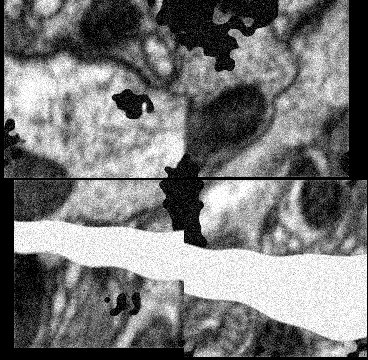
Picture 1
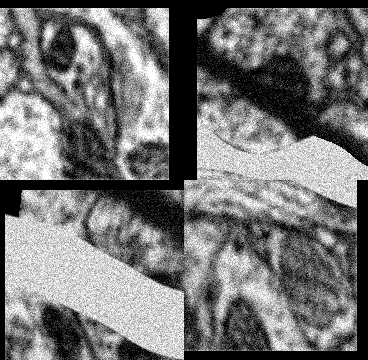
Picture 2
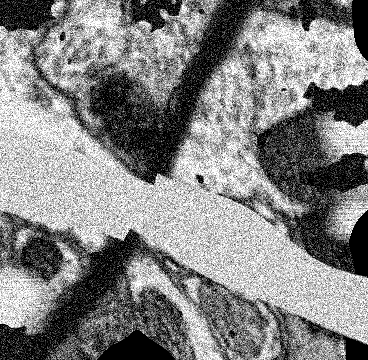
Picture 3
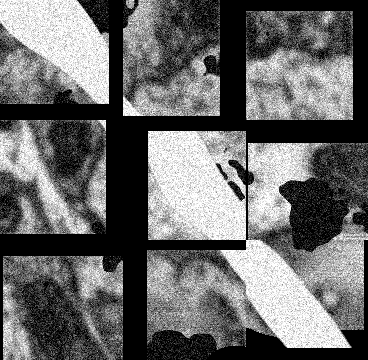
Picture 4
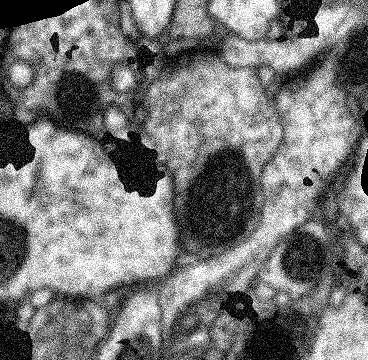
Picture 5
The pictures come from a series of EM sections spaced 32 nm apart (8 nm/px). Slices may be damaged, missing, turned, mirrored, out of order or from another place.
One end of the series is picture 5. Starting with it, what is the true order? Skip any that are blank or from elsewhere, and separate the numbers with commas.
5, 1, 3, 4, 2

